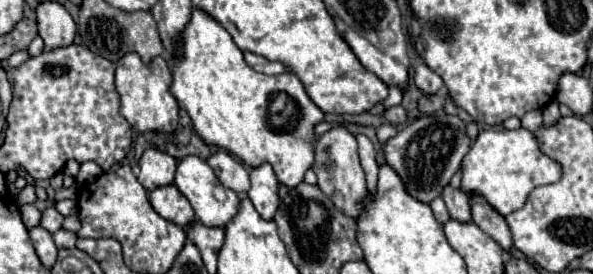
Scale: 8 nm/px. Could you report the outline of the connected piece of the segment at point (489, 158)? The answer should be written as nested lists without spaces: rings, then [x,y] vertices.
[[[529,129],[515,131],[481,131],[473,141],[471,151],[463,159],[463,179],[461,189],[465,193],[483,195],[503,217],[521,209],[527,195],[541,185],[557,183],[561,179],[561,165],[545,155],[539,147],[539,139]]]

